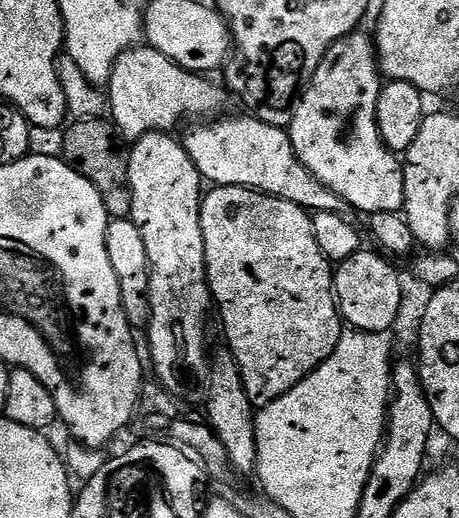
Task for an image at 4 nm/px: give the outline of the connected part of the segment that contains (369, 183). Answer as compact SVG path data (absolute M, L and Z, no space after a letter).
M363 31L341 37L324 55L316 75L294 109L289 127L300 163L324 187L363 215L402 213L403 162L382 142L376 123L376 103L384 78L378 67L376 41Z

